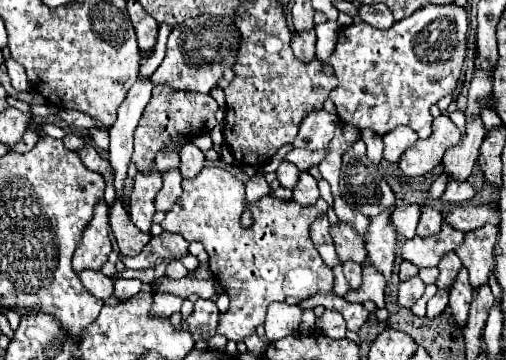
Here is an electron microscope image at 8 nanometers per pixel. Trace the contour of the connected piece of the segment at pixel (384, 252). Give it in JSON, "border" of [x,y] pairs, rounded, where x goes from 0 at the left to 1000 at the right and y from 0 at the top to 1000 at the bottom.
{"border":[[[765,583],[765,594],[749,594],[749,606],[737,606],[729,622],[729,650],[725,650],[725,700],[733,717],[733,733],[761,767],[765,778],[765,800],[761,817],[769,817],[769,794],[773,794],[773,772],[777,772],[777,722],[781,722],[781,689],[785,689],[785,644],[777,628],[769,628],[769,594],[773,583]]]}

